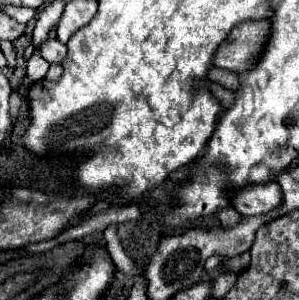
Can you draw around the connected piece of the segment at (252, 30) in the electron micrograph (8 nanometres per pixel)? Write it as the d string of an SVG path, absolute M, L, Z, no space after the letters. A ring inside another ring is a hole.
M250 20L234 26L230 36L218 46L212 64L232 72L244 72L260 54L270 34L268 20Z

